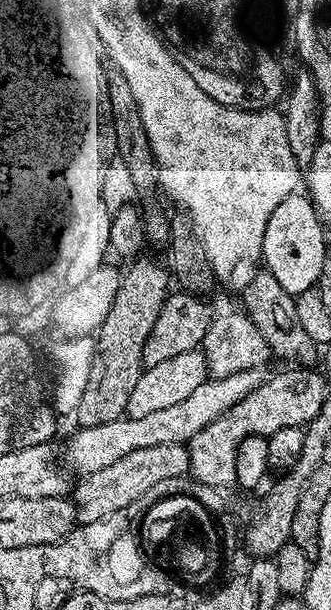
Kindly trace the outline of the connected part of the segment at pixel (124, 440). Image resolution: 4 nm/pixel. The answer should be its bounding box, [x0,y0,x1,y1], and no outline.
[67,367,264,477]

